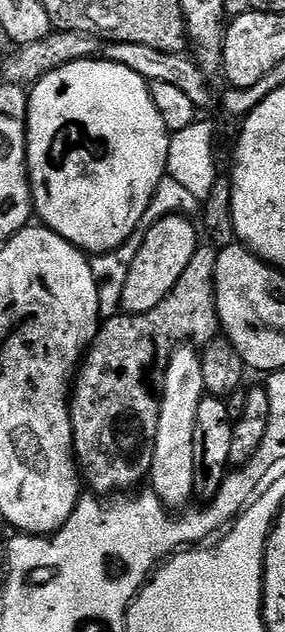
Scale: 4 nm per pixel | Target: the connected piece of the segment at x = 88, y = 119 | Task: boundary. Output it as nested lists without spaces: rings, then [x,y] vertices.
[[[103,58],[75,60],[63,64],[50,74],[46,74],[38,83],[31,85],[28,96],[28,120],[26,119],[26,139],[28,142],[28,185],[32,187],[32,206],[35,215],[40,216],[39,223],[49,228],[54,234],[66,238],[85,254],[109,252],[127,242],[136,228],[140,227],[142,216],[146,214],[151,199],[154,198],[158,184],[162,182],[168,170],[168,151],[172,141],[170,133],[158,114],[158,106],[154,106],[154,98],[149,81],[143,80],[134,70],[126,70],[126,66],[115,64]]]

